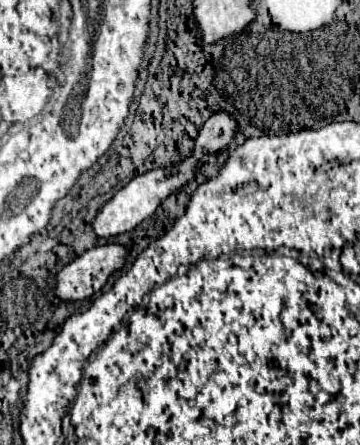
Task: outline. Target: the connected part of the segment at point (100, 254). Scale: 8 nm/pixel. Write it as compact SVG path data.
M122 244L96 246L58 272L56 294L62 300L84 300L104 288L108 278L126 262L128 248Z

